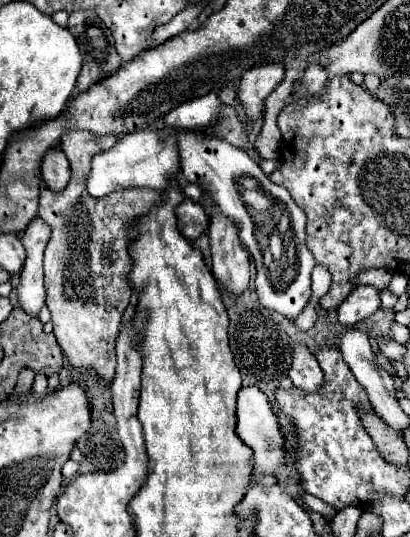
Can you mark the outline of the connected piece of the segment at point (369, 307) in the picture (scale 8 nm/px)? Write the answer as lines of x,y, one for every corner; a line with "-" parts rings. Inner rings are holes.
356,286
338,308
340,324
354,328
380,308
380,290
376,286

